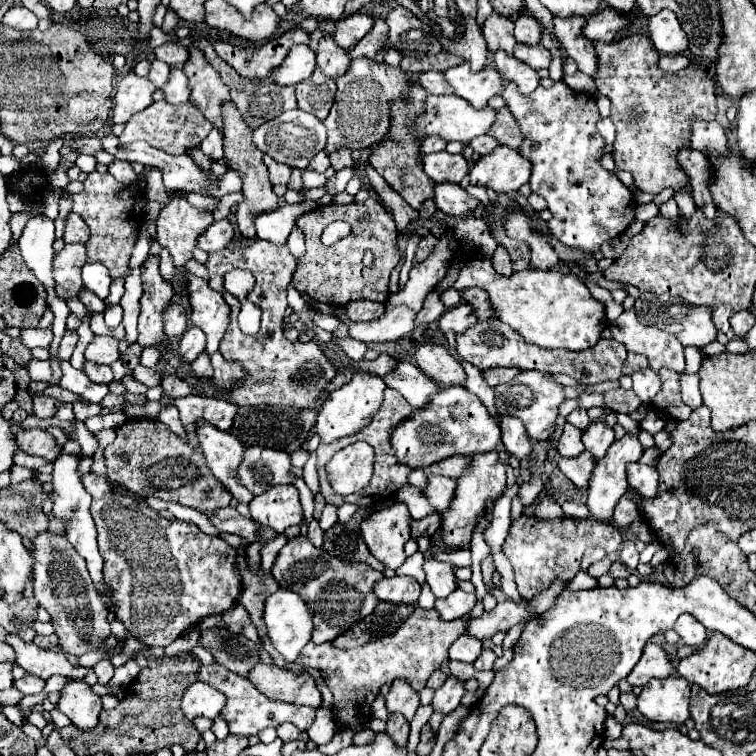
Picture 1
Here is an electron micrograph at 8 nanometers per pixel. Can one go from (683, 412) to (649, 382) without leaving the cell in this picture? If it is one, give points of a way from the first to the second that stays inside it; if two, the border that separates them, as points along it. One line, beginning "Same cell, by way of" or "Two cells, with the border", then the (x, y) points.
Two cells, with the border (650, 404), (653, 402), (655, 395), (658, 395), (658, 392), (661, 390), (662, 387), (662, 381), (660, 380), (658, 373)

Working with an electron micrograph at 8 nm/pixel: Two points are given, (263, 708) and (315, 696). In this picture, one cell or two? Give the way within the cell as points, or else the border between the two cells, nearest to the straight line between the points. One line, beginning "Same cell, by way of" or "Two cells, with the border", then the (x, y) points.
Two cells, with the border (247, 678), (268, 698), (294, 703), (295, 705), (311, 706), (316, 710)

